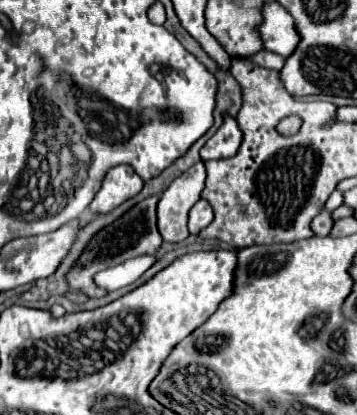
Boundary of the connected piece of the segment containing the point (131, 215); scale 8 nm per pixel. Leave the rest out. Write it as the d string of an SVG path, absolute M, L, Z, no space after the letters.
M148 197L142 203L138 203L134 209L130 209L126 215L122 215L118 221L114 221L110 227L102 229L90 241L84 255L78 259L78 263L68 273L66 279L68 279L70 287L84 291L88 297L102 297L102 295L106 295L106 291L100 291L92 283L92 275L96 271L120 265L132 257L138 257L138 255L154 255L156 249L162 245L162 235L156 227L156 203L158 203L158 197Z

